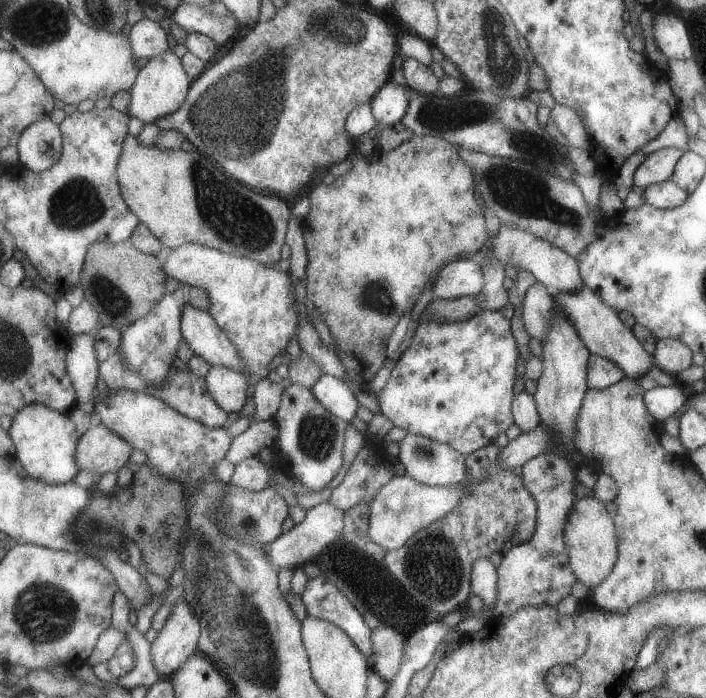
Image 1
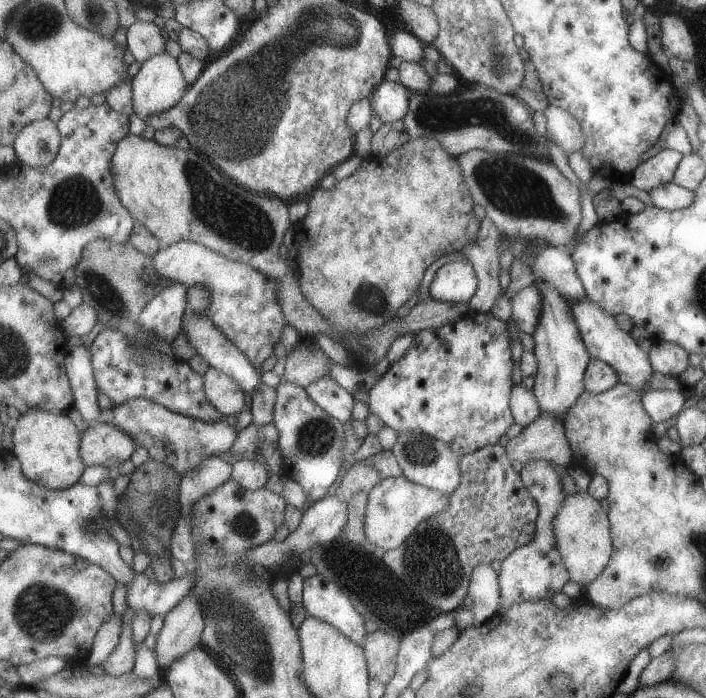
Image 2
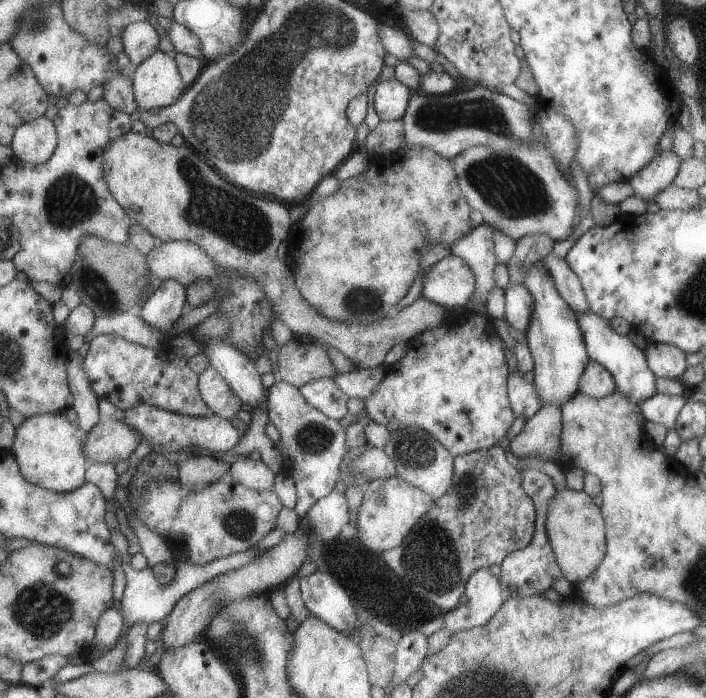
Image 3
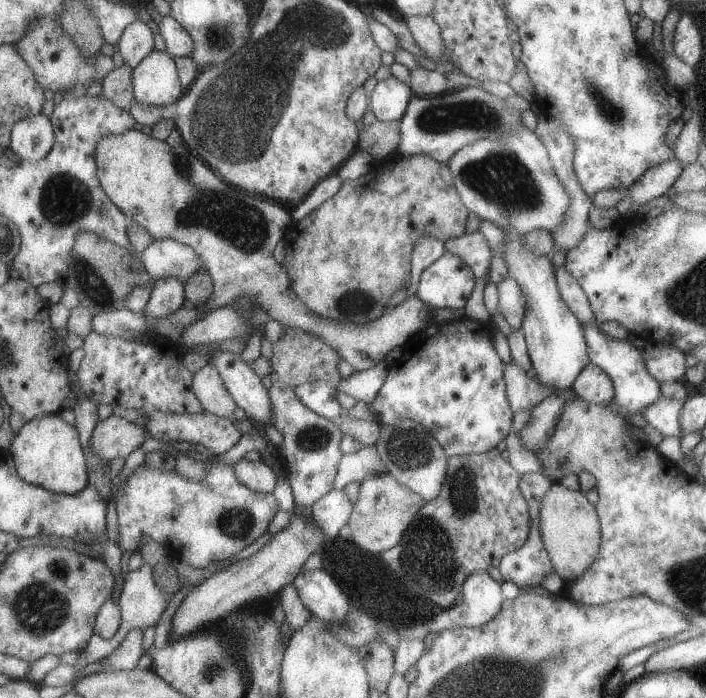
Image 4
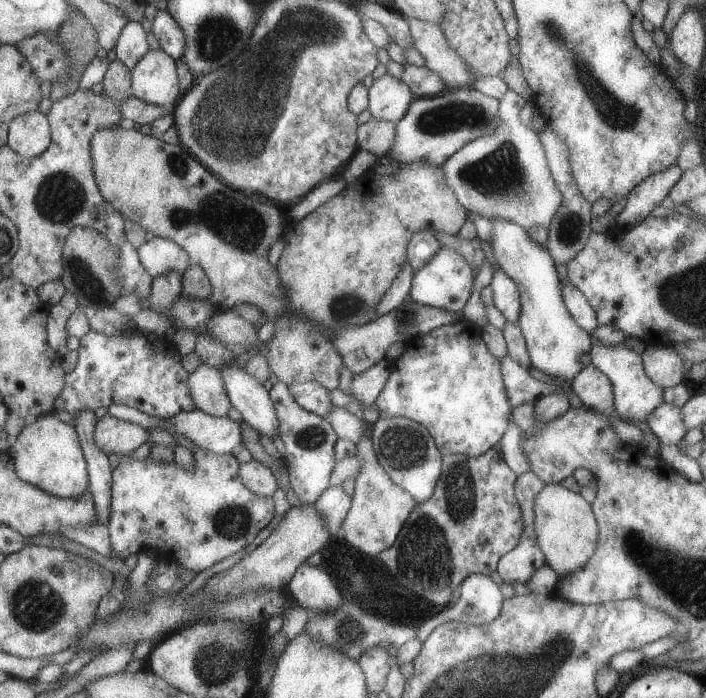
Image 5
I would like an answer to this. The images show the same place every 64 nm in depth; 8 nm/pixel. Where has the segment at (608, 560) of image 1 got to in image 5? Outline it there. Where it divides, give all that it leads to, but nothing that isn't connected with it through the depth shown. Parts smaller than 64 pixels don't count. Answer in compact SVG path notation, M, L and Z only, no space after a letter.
M548 483L537 495L533 506L536 538L547 564L562 579L581 569L596 552L599 526L586 497L560 483Z

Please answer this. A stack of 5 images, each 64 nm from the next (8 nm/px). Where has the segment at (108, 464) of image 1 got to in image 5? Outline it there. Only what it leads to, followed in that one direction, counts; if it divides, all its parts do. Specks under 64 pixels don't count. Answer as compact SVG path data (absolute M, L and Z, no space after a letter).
M110 416L99 418L95 424L96 446L107 455L130 455L149 440L149 429Z

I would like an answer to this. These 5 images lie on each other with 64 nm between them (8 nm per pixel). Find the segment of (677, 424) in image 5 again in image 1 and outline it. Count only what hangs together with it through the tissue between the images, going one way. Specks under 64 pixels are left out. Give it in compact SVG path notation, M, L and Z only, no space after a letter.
M680 383L643 391L643 399L648 412L651 412L660 424L678 412L689 400L684 394L684 386Z

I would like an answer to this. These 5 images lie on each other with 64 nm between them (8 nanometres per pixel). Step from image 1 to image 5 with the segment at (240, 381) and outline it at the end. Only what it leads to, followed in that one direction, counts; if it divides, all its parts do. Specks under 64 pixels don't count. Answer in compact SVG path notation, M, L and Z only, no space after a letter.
M200 365L189 373L189 389L198 409L215 417L226 417L232 408L221 372L210 365Z

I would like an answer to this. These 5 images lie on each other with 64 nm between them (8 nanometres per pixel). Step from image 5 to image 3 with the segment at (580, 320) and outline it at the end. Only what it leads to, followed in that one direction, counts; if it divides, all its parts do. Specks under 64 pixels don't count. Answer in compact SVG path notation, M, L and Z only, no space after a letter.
M548 253L540 262L553 278L560 296L570 305L576 314L590 311L590 305L579 276L570 268L565 258Z

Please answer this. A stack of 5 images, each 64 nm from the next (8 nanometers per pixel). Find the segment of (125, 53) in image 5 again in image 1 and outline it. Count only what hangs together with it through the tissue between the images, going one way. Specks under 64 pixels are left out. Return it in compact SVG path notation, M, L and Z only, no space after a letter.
M146 17L142 18L132 27L129 34L133 53L138 58L148 58L150 60L152 57L170 50L168 34L159 22Z

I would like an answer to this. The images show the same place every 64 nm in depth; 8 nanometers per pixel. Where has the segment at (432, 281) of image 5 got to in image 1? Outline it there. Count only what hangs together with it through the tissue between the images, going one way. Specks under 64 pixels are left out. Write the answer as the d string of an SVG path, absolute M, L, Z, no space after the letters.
M460 259L447 264L433 283L434 297L457 299L477 296L485 283L483 268L470 259Z

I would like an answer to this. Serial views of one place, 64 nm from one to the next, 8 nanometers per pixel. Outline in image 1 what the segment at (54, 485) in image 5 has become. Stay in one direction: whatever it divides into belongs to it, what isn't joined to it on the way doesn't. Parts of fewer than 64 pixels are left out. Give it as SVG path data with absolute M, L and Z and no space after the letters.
M42 403L24 405L12 418L8 433L15 446L15 455L30 476L55 485L71 481L80 471L75 463L79 438L67 412L48 408Z

